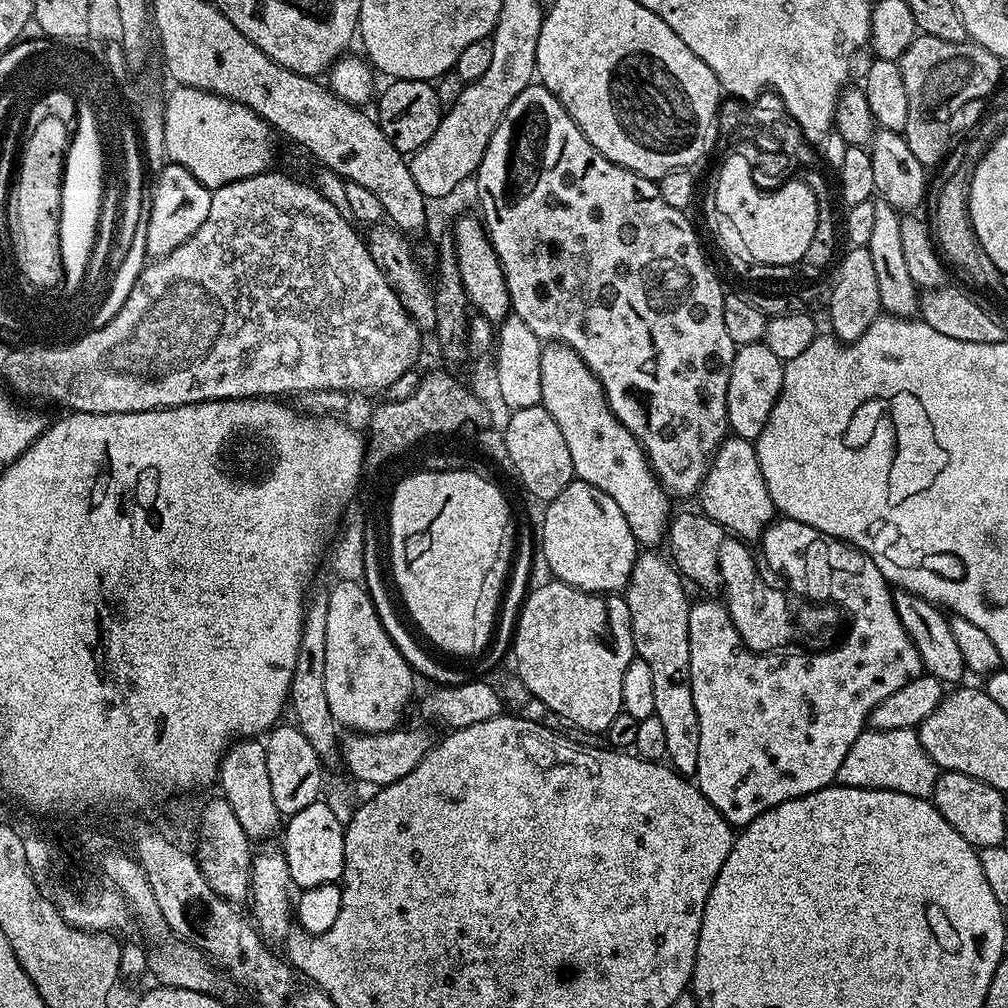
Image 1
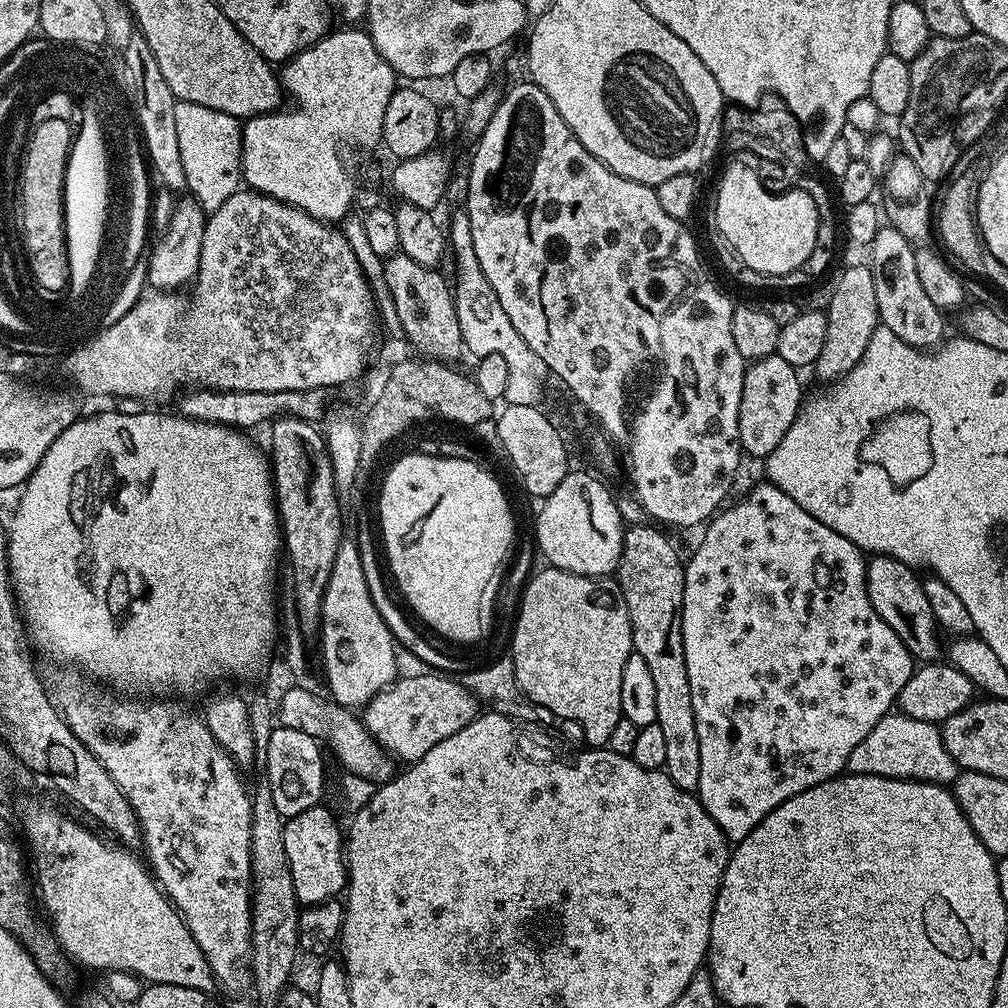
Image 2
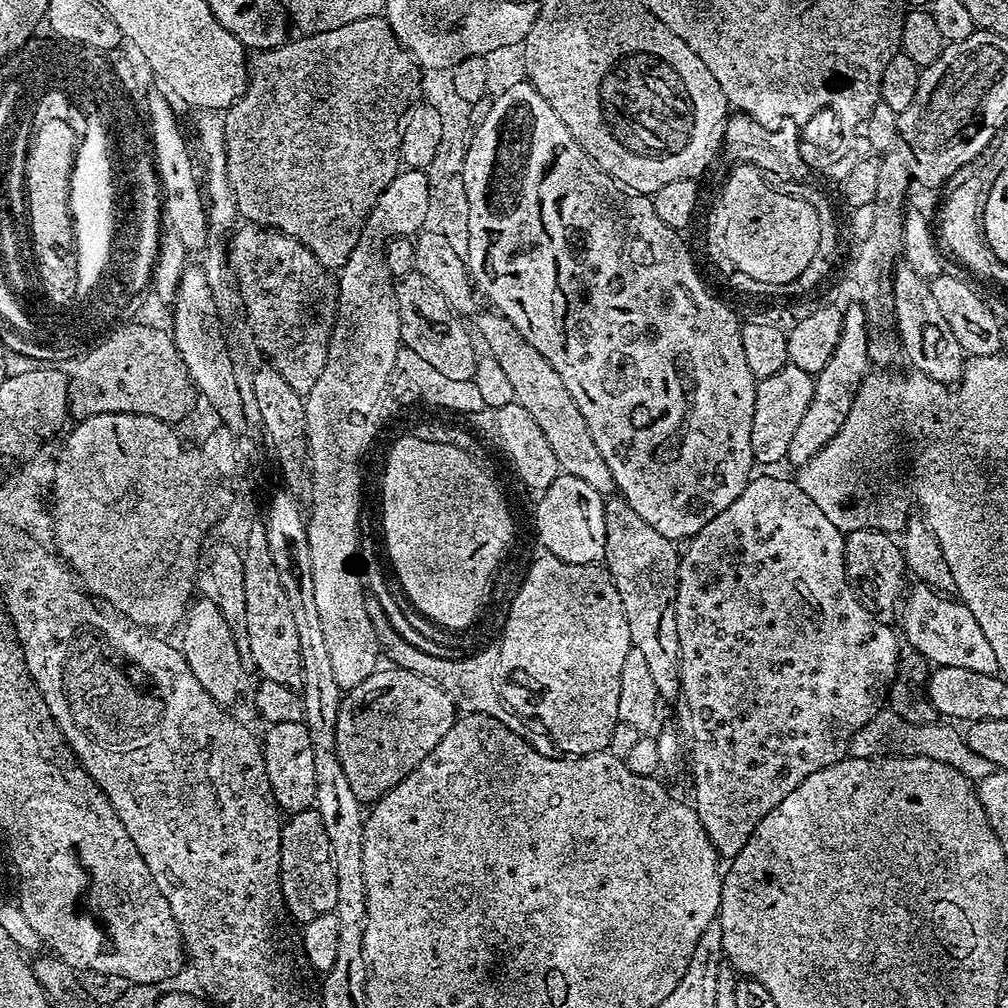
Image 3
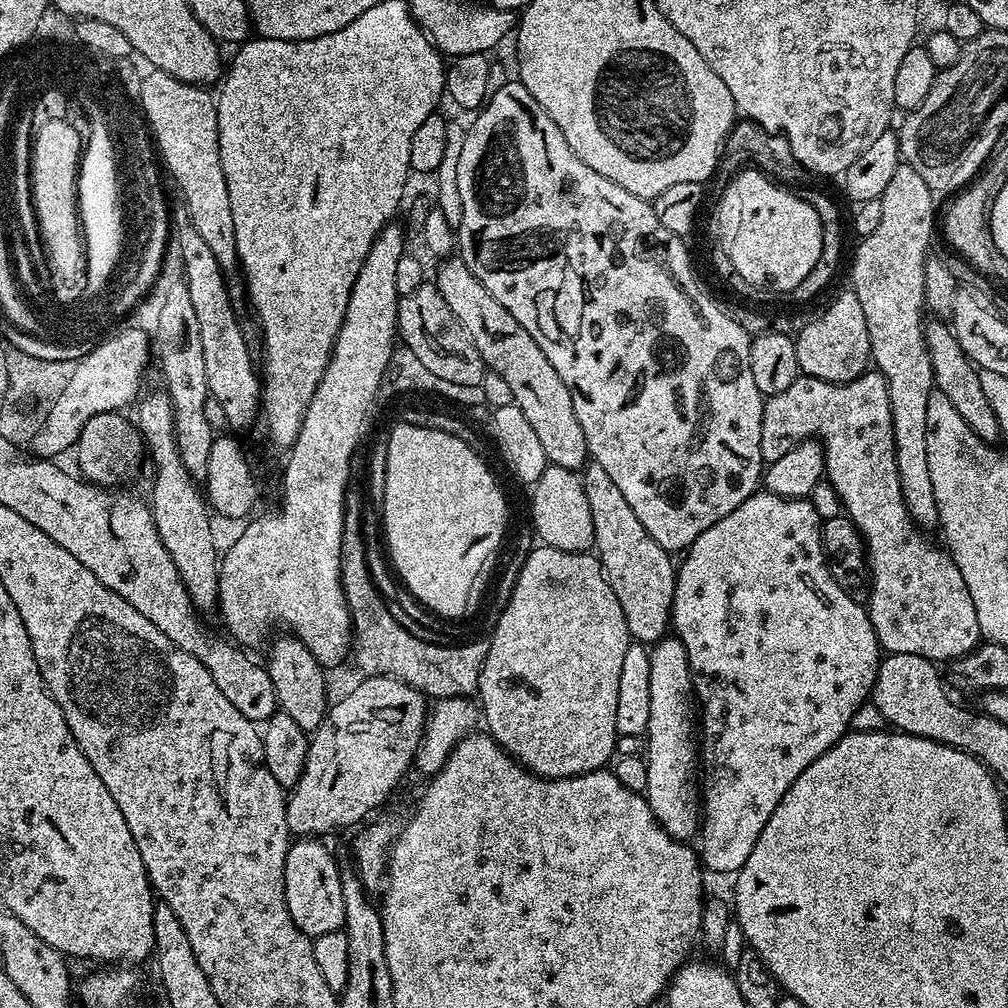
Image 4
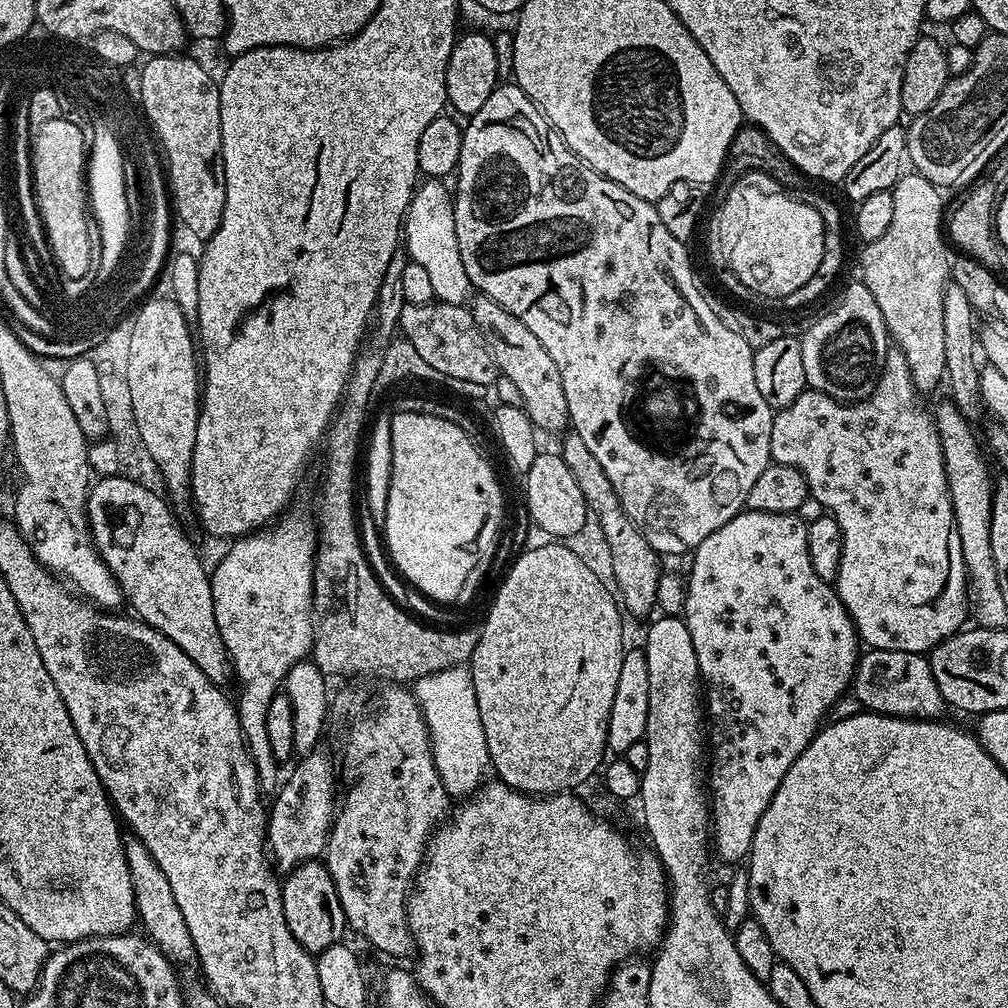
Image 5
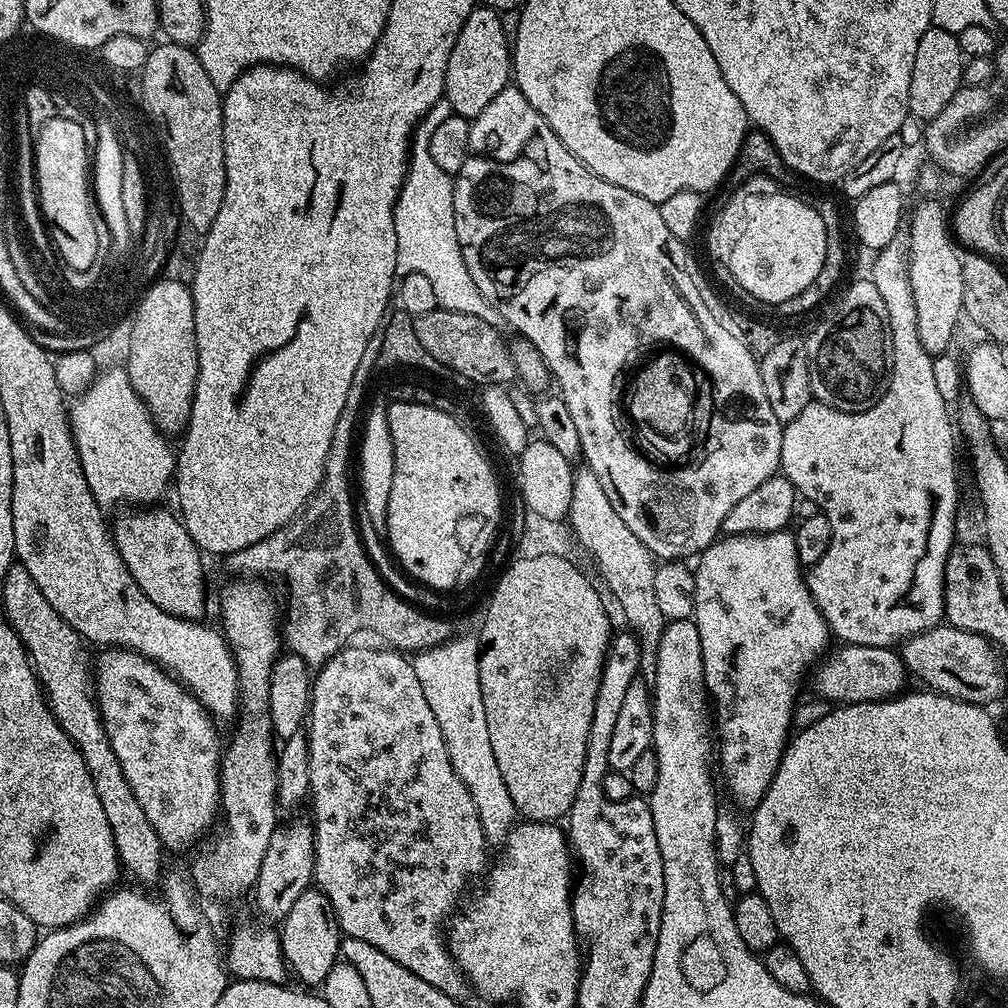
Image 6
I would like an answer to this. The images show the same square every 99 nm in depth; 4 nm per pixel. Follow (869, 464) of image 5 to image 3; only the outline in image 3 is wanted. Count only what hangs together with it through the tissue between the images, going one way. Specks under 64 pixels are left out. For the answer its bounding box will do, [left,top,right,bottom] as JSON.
[750,363,999,674]

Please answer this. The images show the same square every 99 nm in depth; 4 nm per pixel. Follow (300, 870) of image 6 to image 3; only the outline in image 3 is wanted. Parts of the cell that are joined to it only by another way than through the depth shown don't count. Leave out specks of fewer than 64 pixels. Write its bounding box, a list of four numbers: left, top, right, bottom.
[336,667,458,802]

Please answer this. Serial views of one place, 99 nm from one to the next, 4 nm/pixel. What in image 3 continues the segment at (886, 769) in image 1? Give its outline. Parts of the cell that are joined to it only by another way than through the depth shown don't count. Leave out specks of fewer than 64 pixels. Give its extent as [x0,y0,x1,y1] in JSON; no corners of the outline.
[849,707,996,782]

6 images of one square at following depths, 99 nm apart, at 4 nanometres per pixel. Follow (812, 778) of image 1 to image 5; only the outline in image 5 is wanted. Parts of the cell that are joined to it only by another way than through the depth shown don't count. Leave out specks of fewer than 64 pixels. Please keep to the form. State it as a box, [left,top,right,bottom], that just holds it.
[682,510,862,865]

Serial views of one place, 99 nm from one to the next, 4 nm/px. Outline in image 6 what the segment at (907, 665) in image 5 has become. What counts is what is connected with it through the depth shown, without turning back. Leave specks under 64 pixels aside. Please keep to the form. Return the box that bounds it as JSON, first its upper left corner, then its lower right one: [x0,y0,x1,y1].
[811,644,910,706]

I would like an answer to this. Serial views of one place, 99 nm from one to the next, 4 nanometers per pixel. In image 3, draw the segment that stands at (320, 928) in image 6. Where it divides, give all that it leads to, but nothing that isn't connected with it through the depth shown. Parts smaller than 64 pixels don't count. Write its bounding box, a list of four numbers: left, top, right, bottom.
[280,807,338,926]

